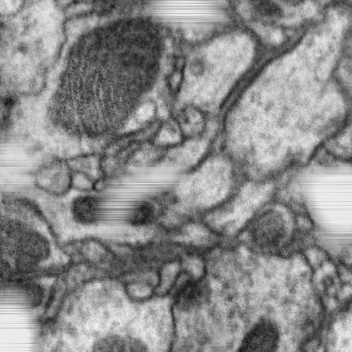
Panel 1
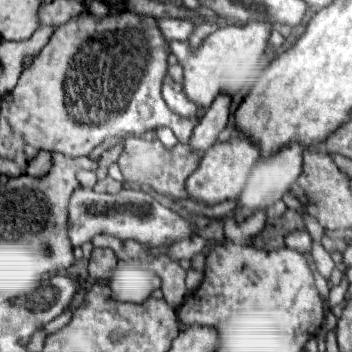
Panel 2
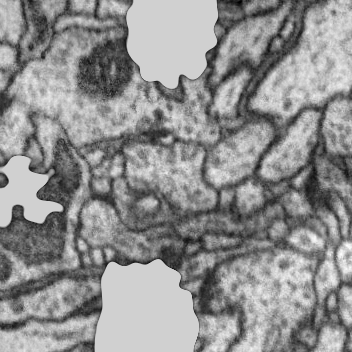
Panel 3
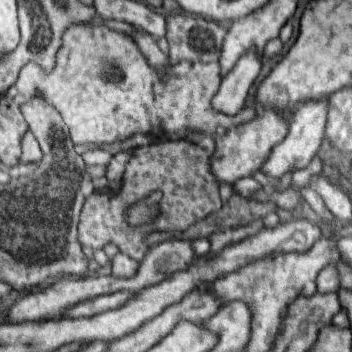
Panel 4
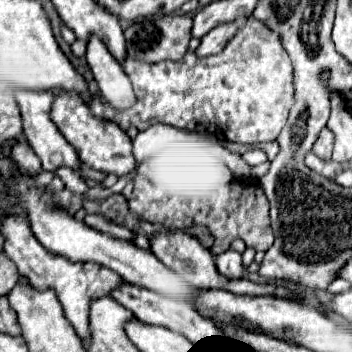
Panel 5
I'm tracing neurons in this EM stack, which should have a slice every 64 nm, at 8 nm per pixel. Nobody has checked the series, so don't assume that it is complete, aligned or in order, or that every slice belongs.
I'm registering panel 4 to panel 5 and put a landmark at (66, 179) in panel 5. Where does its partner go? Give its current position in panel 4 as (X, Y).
(285, 179)

